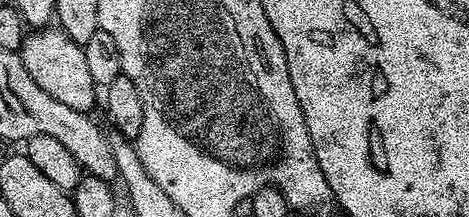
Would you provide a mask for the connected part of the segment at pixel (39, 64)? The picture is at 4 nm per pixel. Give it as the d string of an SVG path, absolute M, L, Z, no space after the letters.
M59 28L33 29L31 32L25 33L24 42L20 45L18 53L26 72L30 72L34 84L38 84L38 88L42 88L42 92L54 96L54 100L58 100L61 104L67 104L69 108L85 112L91 111L90 108L95 102L97 105L98 87L90 76L90 67L86 64L84 47L78 45L74 40L70 40L70 36L66 36L64 30Z

